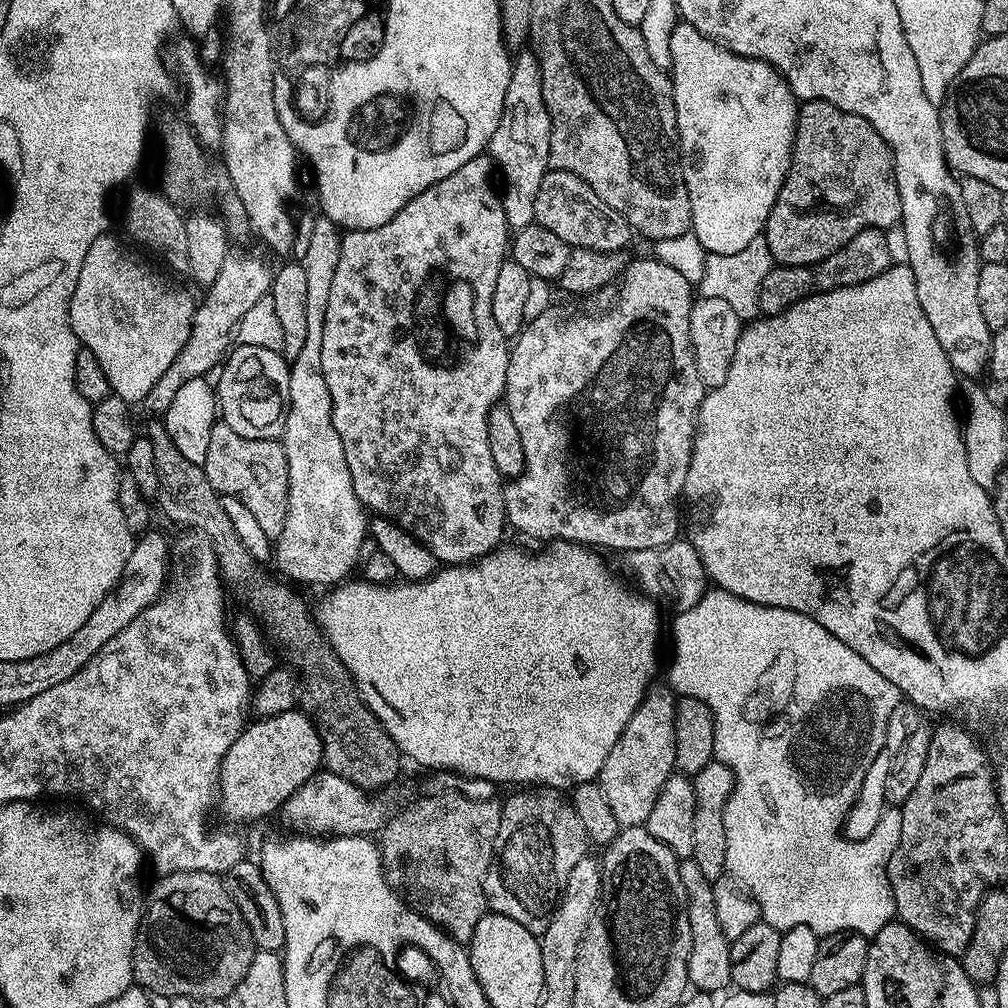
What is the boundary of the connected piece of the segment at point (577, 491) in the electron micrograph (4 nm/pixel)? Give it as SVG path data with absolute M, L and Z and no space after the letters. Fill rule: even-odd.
M655 258L633 259L628 269L619 277L619 284L620 293L617 294L616 301L601 316L576 316L573 320L559 320L552 316L551 311L546 311L521 328L519 336L515 337L511 345L504 396L510 418L514 420L522 440L525 466L520 476L509 479L504 484L504 514L511 527L513 524L522 535L529 536L532 540L568 540L572 544L625 552L634 549L658 549L681 535L684 483L690 470L692 440L696 436L696 415L706 391L702 378L698 378L698 366L694 366L694 350L688 329L690 310L694 303L694 284L693 281L682 278L682 274L674 270L674 266L666 266L666 262Z

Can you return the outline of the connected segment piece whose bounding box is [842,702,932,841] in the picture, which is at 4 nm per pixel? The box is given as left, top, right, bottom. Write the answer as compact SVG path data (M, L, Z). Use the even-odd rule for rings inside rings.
M902 702L895 708L887 722L884 749L874 760L866 772L859 794L852 803L850 811L845 816L843 831L845 836L854 841L860 841L873 834L881 820L887 805L899 806L914 790L926 764L926 754L929 753L931 727L922 720L923 715L915 705ZM886 801L888 803L886 803Z

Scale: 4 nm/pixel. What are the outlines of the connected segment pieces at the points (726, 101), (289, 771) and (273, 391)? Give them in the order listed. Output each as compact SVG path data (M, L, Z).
M683 22L676 25L676 29L673 30L670 37L670 55L673 58L670 75L672 77L678 138L680 139L680 173L686 182L686 190L690 194L690 206L692 207L690 231L698 238L705 253L738 254L738 250L742 250L742 246L750 246L752 239L763 233L770 210L782 190L785 178L788 177L788 167L792 161L792 143L796 137L796 113L798 111L796 95L792 93L783 76L775 68L771 68L765 60L755 60L734 54L724 45L718 44L715 40L706 38L698 30L694 30L694 26Z
M299 710L283 712L277 716L256 718L245 727L240 736L226 750L226 758L220 763L220 778L218 781L218 808L221 808L232 820L260 820L271 812L279 813L284 803L298 790L298 786L321 771L324 755L320 735L312 724L309 716Z
M262 346L233 347L220 368L220 380L214 386L218 416L242 438L280 440L284 435L284 414L290 390L290 364L280 352Z

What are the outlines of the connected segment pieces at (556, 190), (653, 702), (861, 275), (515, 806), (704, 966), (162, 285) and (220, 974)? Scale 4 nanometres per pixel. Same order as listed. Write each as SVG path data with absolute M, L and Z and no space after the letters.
M564 166L557 167L555 170L549 170L542 178L542 186L538 186L538 198L534 202L534 214L536 215L535 223L546 226L546 230L554 230L554 234L558 234L558 238L562 238L562 242L566 242L571 249L585 248L586 250L598 250L599 252L620 252L627 249L629 247L628 243L634 240L632 227L626 222L624 215L618 210L614 210L614 206L606 206L606 202L602 202L602 198L598 198L595 187L584 181L583 175L577 174Z
M653 686L642 698L638 710L634 710L634 718L626 722L626 730L614 742L614 750L606 754L606 762L602 762L602 770L598 783L602 794L606 794L606 803L614 810L614 818L618 818L621 828L638 828L647 825L650 810L654 810L654 802L658 802L658 794L662 794L662 786L666 786L666 778L674 775L676 768L676 701L671 688Z
M867 228L846 246L842 246L834 254L830 254L822 262L807 264L806 266L786 266L781 264L773 266L770 274L766 274L760 291L760 311L764 316L776 316L784 312L791 304L797 304L805 300L807 296L813 296L819 292L829 292L835 288L845 288L866 282L870 278L878 278L887 268L892 267L894 261L890 258L889 237L881 229Z
M559 791L517 792L517 796L505 799L500 809L498 838L484 879L484 893L491 911L522 922L526 930L543 934L564 895L570 870L589 851L590 841L582 830L582 822L578 822L578 814Z
M690 858L680 860L682 886L686 886L688 895L688 913L690 914L690 962L688 963L688 982L697 993L723 993L732 984L732 967L730 966L730 950L732 945L715 917L713 881L702 874L698 862Z
M113 234L94 238L94 246L82 262L82 274L78 274L78 286L74 286L74 298L70 298L70 326L76 339L87 351L98 358L102 374L110 382L112 392L127 402L143 402L146 394L154 390L154 382L166 374L170 362L178 358L186 338L190 338L190 326L196 313L197 301L188 292L167 284L160 276L147 276L144 264Z
M172 872L169 876L160 876L157 881L153 888L147 889L144 914L140 917L140 929L136 931L133 981L145 992L157 992L167 998L227 1001L234 986L238 986L246 970L250 970L250 962L254 962L258 949L223 879L215 872Z

